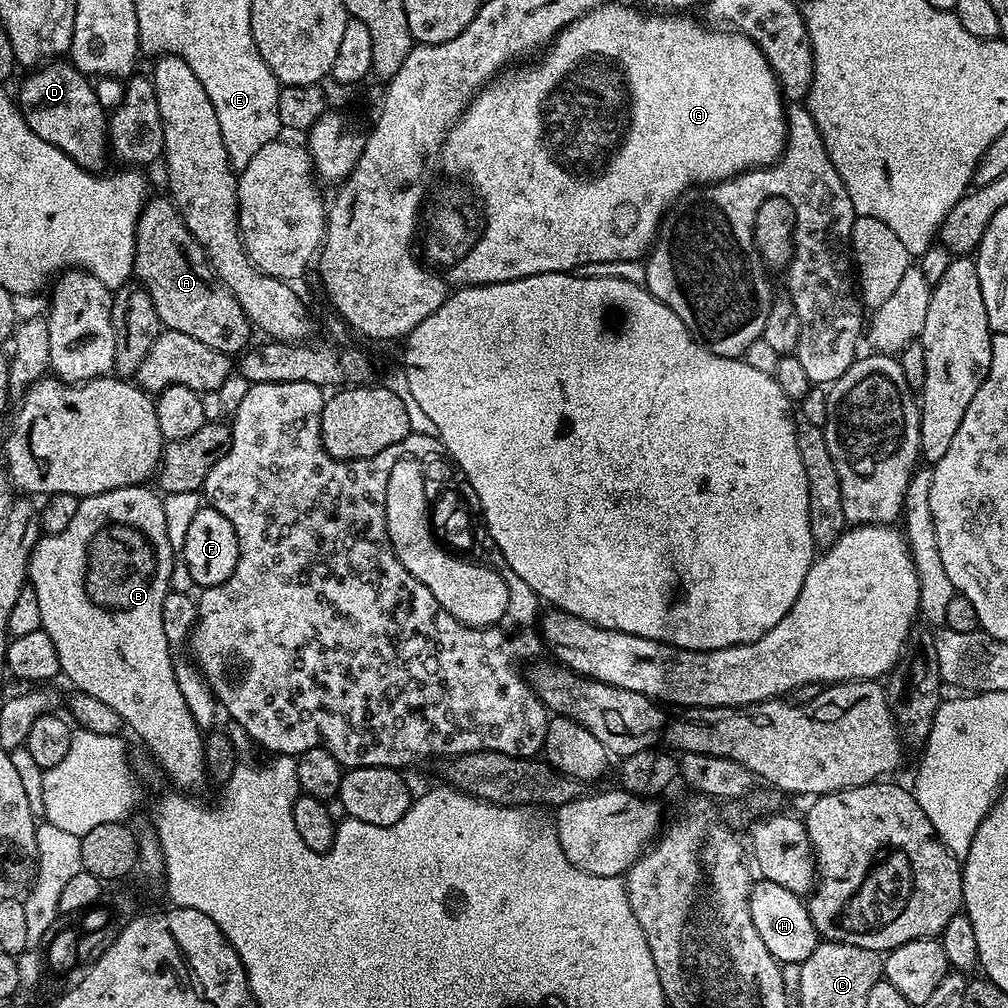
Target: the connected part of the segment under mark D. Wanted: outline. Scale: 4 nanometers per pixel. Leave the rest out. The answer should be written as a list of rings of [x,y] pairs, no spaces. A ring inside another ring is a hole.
[[[49,62],[27,75],[20,84],[20,93],[14,96],[22,118],[26,118],[26,126],[30,126],[42,142],[58,146],[58,150],[78,166],[100,170],[96,168],[102,167],[104,159],[110,156],[108,116],[98,102],[93,81],[68,62]]]

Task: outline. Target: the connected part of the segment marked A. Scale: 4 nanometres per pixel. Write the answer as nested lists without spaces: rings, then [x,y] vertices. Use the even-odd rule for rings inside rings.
[[[153,195],[149,199],[148,203],[144,205],[142,211],[140,211],[140,217],[138,218],[138,226],[136,227],[136,249],[134,250],[134,276],[145,291],[148,292],[150,296],[150,301],[154,304],[154,310],[157,311],[158,318],[160,319],[161,325],[167,330],[178,330],[178,334],[190,334],[190,338],[198,338],[198,342],[204,343],[206,346],[210,346],[214,350],[219,352],[227,352],[229,354],[240,354],[249,347],[252,332],[254,333],[254,325],[248,320],[248,315],[242,310],[242,306],[234,298],[234,294],[229,288],[224,287],[221,280],[216,277],[216,271],[212,268],[212,263],[208,260],[208,255],[204,253],[204,248],[196,241],[196,236],[192,231],[188,229],[188,226],[182,214],[176,205],[172,203],[171,199],[167,195],[156,196]]]

